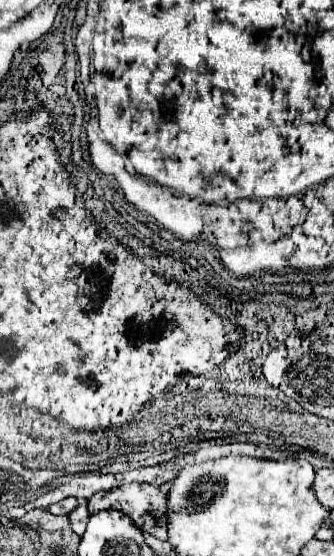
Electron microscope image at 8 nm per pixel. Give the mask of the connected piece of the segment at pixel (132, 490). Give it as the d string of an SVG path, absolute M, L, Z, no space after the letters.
M132 482L132 484L124 484L120 488L98 492L88 500L88 510L92 514L96 514L100 510L120 510L120 512L128 514L142 532L148 532L150 536L154 536L158 540L168 540L168 528L166 528L166 524L168 524L168 490L162 490L162 486Z

